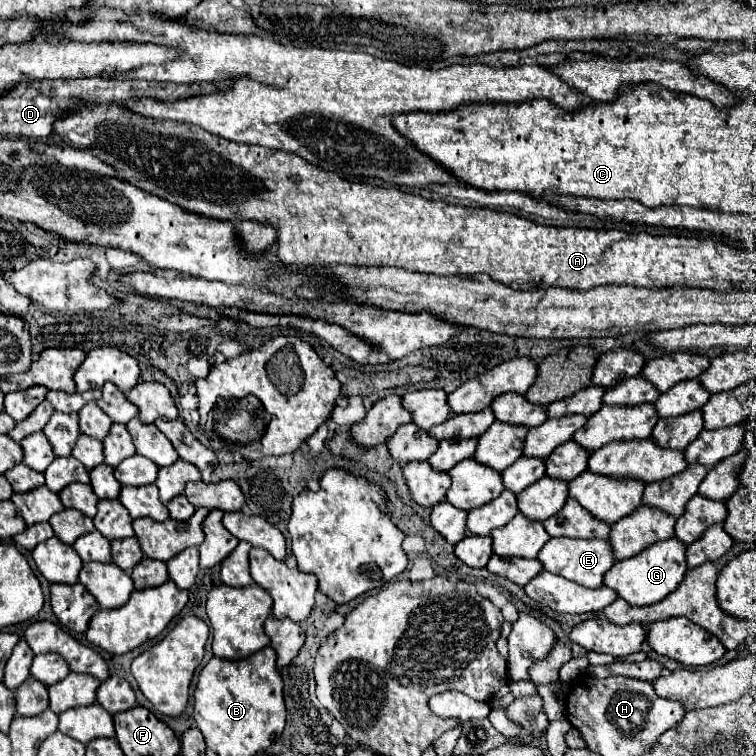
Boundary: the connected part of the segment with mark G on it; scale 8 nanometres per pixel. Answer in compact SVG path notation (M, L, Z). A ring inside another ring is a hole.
M675 538L661 540L657 544L651 544L649 548L645 548L643 552L639 552L633 558L619 560L605 574L605 586L613 588L623 600L627 600L633 606L647 606L647 604L659 602L681 584L681 580L687 572L685 554L687 554L687 546L681 544L681 540L675 540Z

